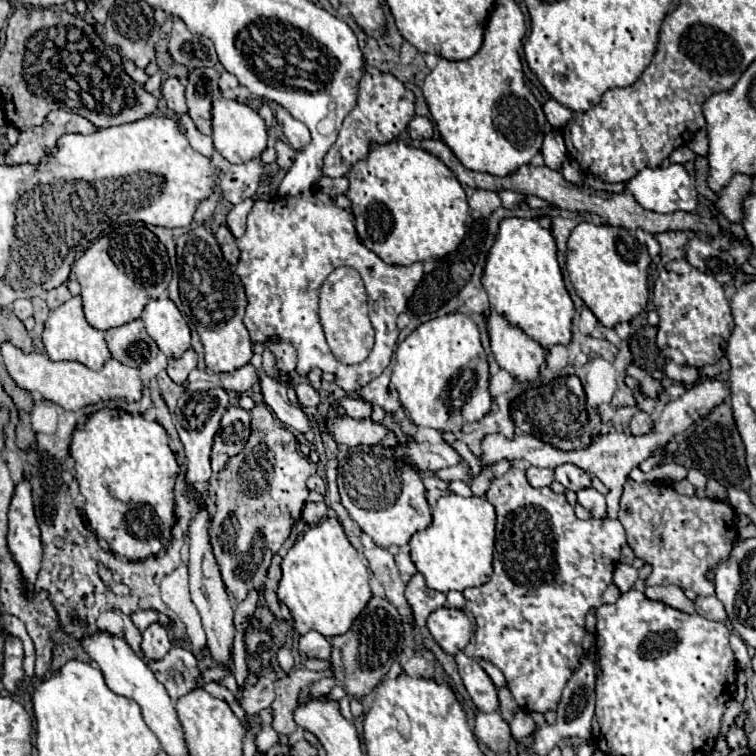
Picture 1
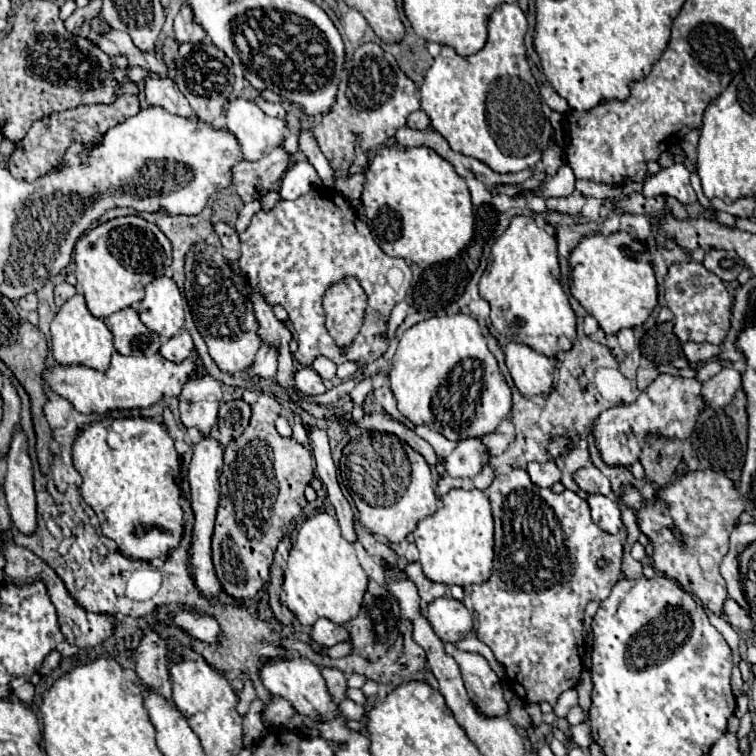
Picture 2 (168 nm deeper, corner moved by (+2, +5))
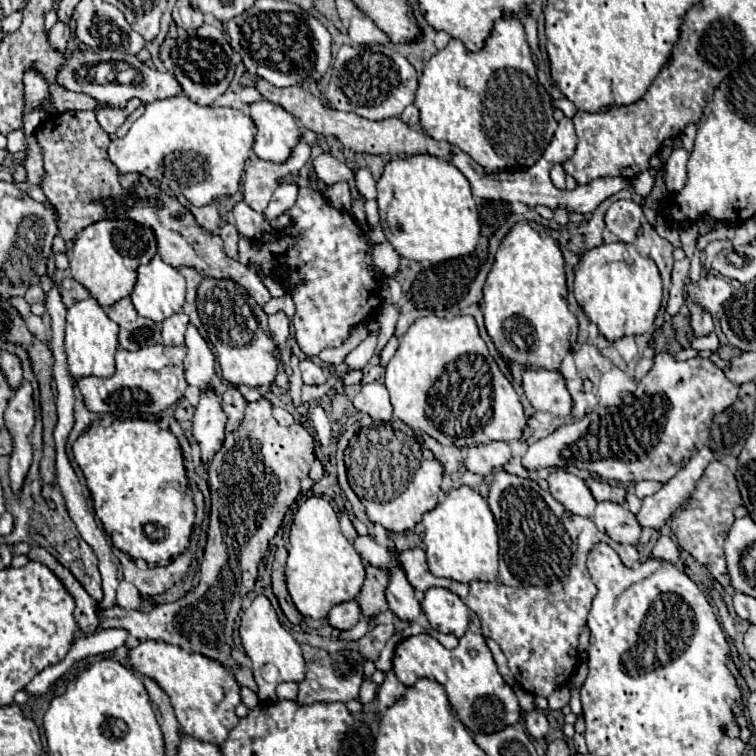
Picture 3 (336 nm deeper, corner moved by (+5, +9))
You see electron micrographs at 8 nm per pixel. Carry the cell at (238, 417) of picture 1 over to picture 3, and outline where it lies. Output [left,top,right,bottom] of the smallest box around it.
[223,385,247,431]

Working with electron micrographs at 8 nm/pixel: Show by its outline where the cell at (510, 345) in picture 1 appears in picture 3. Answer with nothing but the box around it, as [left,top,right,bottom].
[523,371,573,417]

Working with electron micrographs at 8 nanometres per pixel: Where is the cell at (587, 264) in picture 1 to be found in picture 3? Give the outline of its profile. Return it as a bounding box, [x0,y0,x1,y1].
[575,243,661,341]

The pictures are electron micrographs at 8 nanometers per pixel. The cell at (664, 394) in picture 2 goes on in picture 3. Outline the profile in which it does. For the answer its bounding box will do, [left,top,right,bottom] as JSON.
[521,353,739,483]

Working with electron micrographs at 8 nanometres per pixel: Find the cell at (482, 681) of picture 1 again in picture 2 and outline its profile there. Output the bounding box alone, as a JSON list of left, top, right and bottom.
[446,643,508,717]

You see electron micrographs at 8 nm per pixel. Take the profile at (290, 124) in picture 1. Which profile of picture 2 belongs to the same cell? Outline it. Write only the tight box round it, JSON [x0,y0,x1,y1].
[298,127,336,187]

